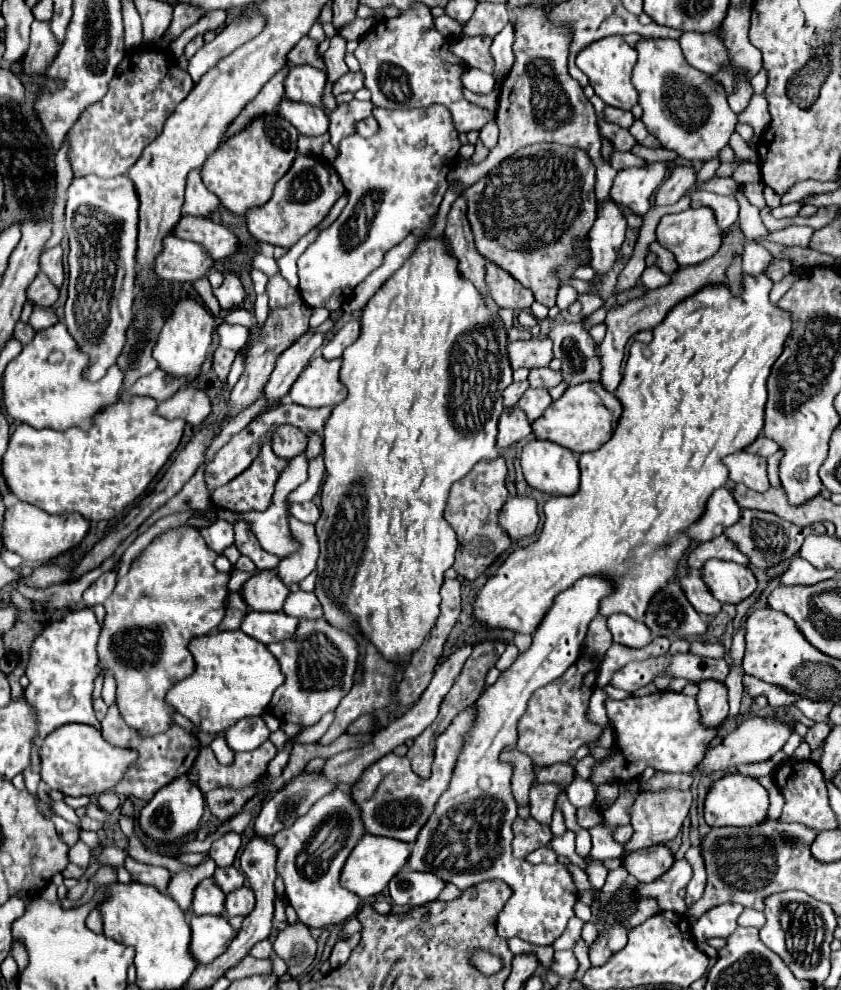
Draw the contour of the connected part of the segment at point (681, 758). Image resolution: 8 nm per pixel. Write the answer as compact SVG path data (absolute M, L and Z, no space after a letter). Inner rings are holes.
M655 692L641 698L605 700L605 710L615 732L615 750L593 766L591 782L597 786L613 782L631 782L643 774L647 766L663 772L693 772L703 760L709 742L717 736L719 728L705 726L697 708L695 696L681 692Z

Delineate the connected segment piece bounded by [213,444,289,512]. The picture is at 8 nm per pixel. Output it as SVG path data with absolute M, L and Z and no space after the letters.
M265 444L251 468L247 468L245 472L235 476L235 480L229 480L229 484L213 492L215 504L231 512L267 510L271 504L273 486L287 464L287 460L275 456L271 446Z

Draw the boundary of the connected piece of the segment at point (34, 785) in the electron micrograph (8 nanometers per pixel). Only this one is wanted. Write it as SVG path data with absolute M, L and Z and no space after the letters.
M30 768L23 772L26 789L32 794L36 800L41 800L38 795L38 784L41 780L39 773L34 773Z

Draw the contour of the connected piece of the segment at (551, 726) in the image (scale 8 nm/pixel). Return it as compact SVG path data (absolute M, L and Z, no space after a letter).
M583 654L561 678L531 694L527 710L517 722L517 750L527 754L533 764L549 766L557 762L569 762L579 746L591 740L597 742L597 738L601 736L603 730L585 720L585 712L597 678L597 666L599 662L595 656Z

